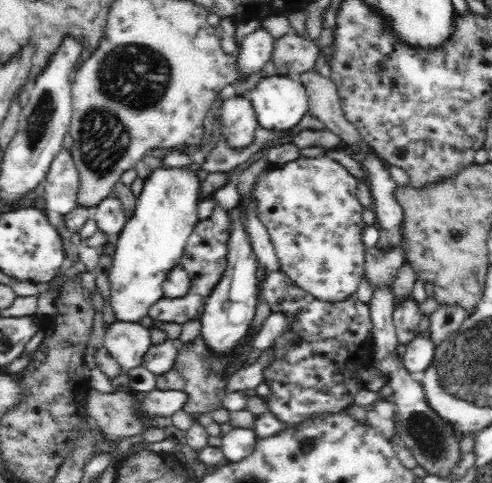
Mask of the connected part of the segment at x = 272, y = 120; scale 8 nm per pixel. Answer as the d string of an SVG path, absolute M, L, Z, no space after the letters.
M287 75L262 77L255 88L246 94L253 104L258 124L266 130L286 132L309 114L309 96L299 79Z

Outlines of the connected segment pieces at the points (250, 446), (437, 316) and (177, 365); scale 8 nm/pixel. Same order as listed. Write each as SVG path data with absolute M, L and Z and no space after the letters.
M233 428L230 432L219 437L217 442L228 463L236 463L252 454L257 439L254 429Z
M440 305L429 316L429 335L432 341L438 345L456 333L471 314L459 305Z
M196 338L190 346L182 348L173 363L172 370L157 376L158 390L182 391L186 394L186 403L183 410L196 418L199 414L211 413L222 407L223 398L226 396L226 366L238 360L238 352L234 350L232 356L216 355L210 351L202 338Z

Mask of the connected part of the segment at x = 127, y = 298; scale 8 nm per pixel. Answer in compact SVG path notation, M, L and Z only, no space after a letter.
M157 168L145 179L142 193L137 196L137 205L133 214L125 222L124 228L119 232L115 244L112 267L109 273L110 298L109 302L114 311L116 321L139 323L149 316L149 311L155 302L163 297L163 284L168 273L180 265L187 245L188 237L192 234L198 223L198 180L194 172L188 170L170 170L170 168Z

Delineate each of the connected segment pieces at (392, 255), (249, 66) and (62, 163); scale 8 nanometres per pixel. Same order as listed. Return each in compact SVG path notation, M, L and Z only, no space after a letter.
M398 244L387 251L378 246L365 249L365 276L374 288L391 288L400 267L406 262L405 251Z
M261 23L242 40L241 49L235 52L237 57L238 78L261 71L272 58L275 38Z
M63 147L56 154L42 183L46 210L65 215L78 206L79 172L68 148Z

